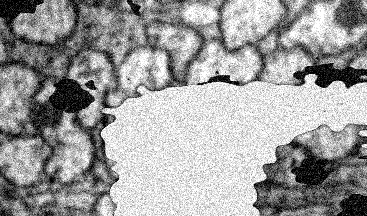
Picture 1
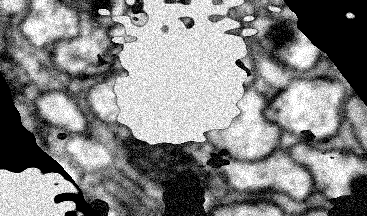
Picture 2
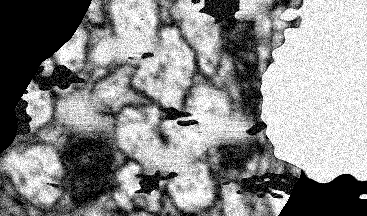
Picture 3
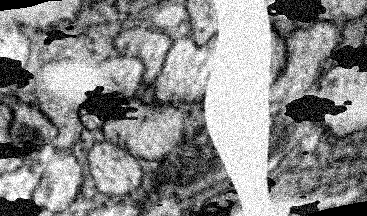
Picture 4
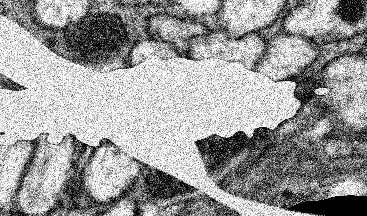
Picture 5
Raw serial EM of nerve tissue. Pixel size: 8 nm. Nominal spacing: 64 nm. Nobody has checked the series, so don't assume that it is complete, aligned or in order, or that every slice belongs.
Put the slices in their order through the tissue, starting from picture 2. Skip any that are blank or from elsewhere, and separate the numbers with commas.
2, 4, 1, 5, 3

